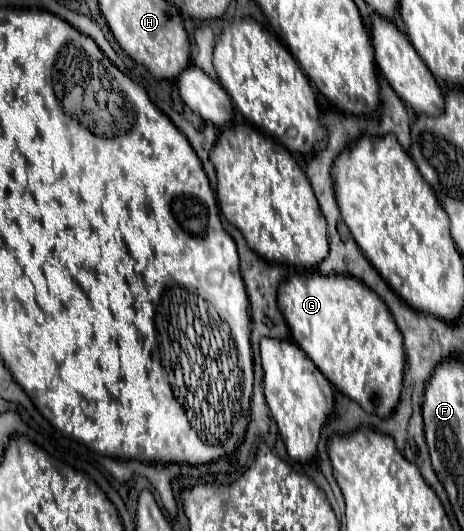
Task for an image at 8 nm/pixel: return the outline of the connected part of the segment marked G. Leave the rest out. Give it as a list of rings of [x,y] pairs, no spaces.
[[[295,275],[281,283],[279,295],[277,295],[279,311],[283,313],[293,341],[313,359],[313,363],[319,367],[319,371],[349,399],[357,401],[367,413],[389,417],[399,401],[401,395],[401,383],[403,383],[403,367],[405,367],[405,355],[403,355],[403,339],[395,325],[393,315],[389,315],[389,307],[385,307],[385,301],[369,287],[365,287],[361,281],[347,277],[347,275]]]

